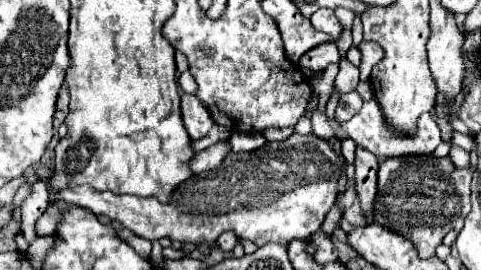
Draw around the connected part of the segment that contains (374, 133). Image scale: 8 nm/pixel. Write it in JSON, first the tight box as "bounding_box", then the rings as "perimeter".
{"bounding_box":[335,98,441,158],"perimeter":[[[371,98],[363,104],[363,108],[359,110],[359,114],[355,114],[351,120],[347,122],[337,122],[335,124],[343,130],[343,134],[347,134],[349,138],[353,138],[359,146],[363,146],[365,150],[371,150],[373,154],[377,154],[377,158],[389,158],[389,156],[407,156],[407,154],[431,154],[439,142],[441,142],[441,132],[439,126],[435,124],[435,120],[431,118],[431,114],[421,114],[417,120],[417,130],[413,134],[403,134],[397,130],[391,130],[391,124],[385,120],[383,110],[377,102],[377,98]]]}

